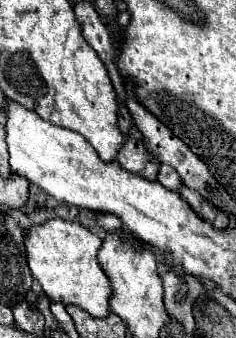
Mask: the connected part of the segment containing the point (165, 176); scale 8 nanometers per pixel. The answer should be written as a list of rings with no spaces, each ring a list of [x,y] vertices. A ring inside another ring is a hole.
[[[162,164],[162,166],[160,166],[158,182],[160,182],[162,186],[166,186],[168,190],[172,190],[172,192],[180,192],[180,188],[182,188],[182,180],[180,180],[180,176],[178,176],[176,170],[170,168],[168,164]]]

